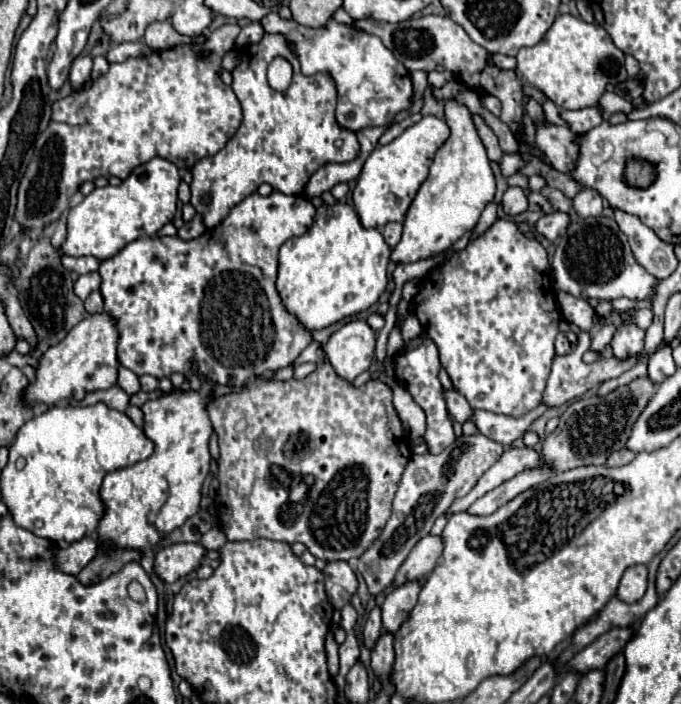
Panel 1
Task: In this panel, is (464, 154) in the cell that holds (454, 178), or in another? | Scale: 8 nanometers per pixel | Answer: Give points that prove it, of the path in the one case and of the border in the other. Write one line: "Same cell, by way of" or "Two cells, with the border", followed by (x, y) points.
Same cell, by way of (456, 164)

